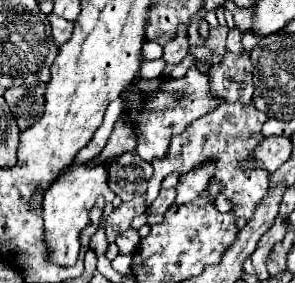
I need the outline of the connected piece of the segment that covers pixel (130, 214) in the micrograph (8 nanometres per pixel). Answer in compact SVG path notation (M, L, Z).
M137 196L129 202L121 202L107 218L107 242L115 242L115 238L119 234L123 234L125 230L131 228L131 222L135 216L143 214L145 212L145 198L143 196Z

